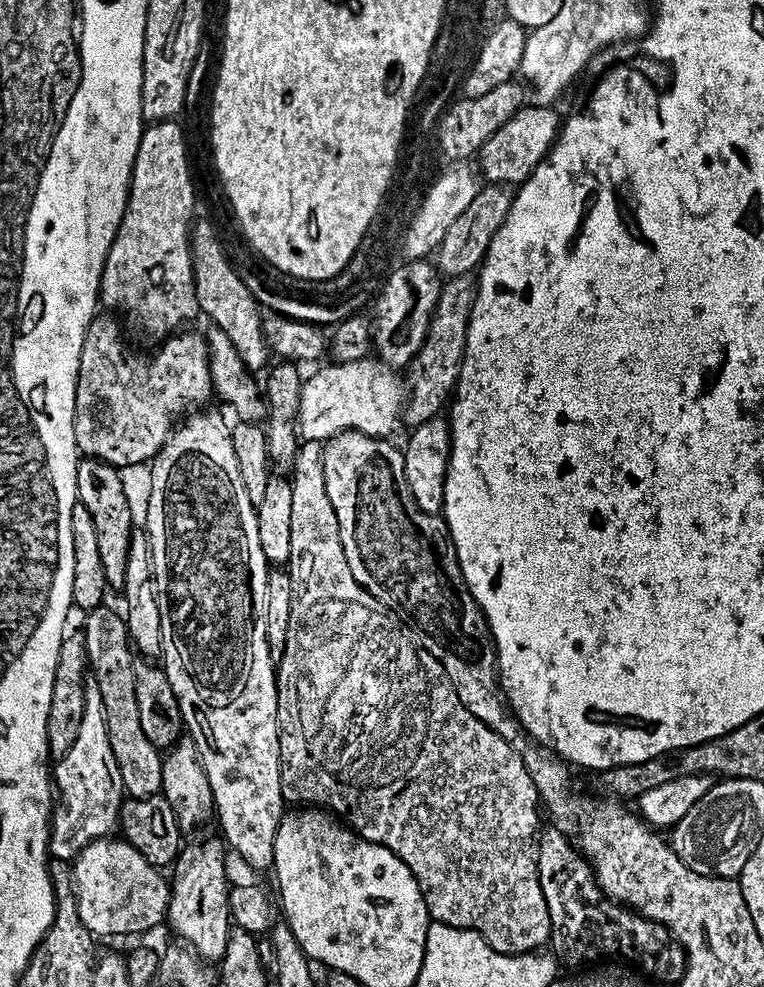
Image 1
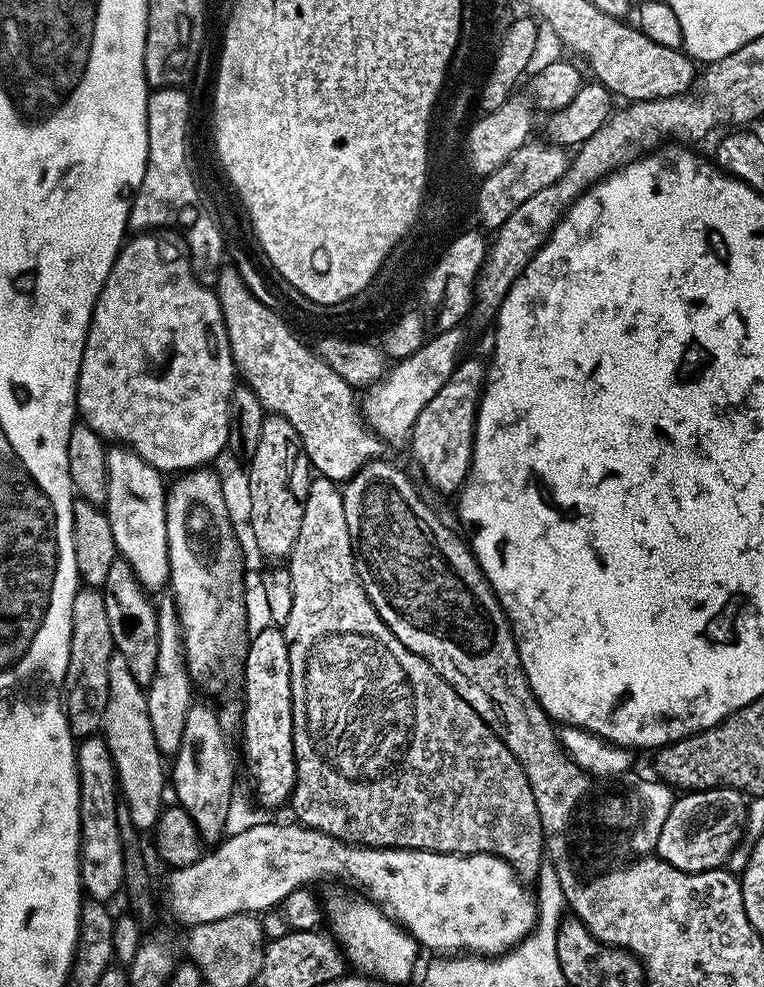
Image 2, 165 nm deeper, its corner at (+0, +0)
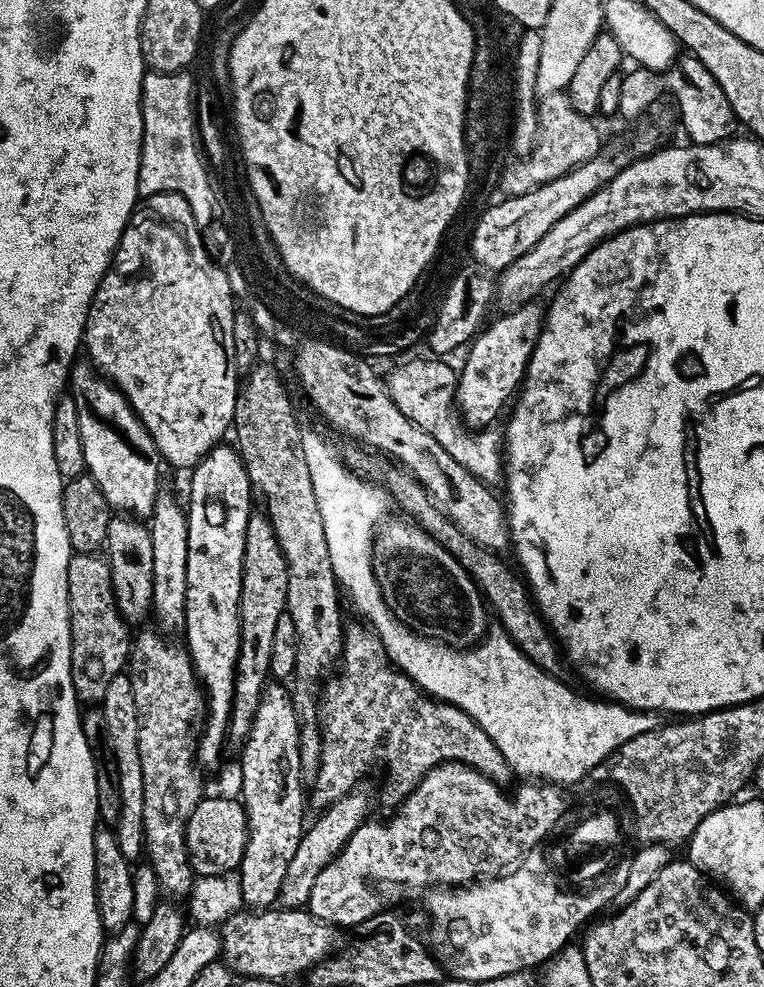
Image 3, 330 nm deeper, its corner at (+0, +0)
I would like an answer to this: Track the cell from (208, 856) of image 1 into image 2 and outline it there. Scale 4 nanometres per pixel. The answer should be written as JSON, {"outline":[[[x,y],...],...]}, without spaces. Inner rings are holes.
{"outline":[[[200,702],[193,703],[190,714],[186,714],[186,730],[182,730],[182,746],[176,751],[174,759],[170,764],[170,788],[176,791],[175,803],[190,814],[194,826],[198,830],[201,841],[205,845],[212,846],[225,835],[226,812],[230,804],[233,789],[237,787],[236,764],[232,761],[232,748],[224,737],[224,728],[216,717],[212,708]]]}

